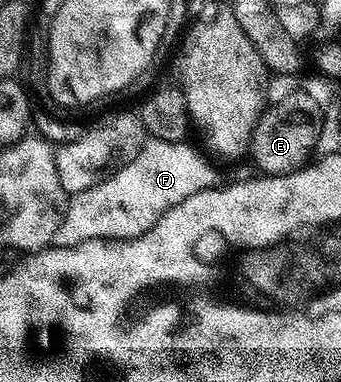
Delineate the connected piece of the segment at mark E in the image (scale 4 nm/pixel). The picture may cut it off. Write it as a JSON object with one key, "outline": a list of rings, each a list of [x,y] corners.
{"outline":[[[291,93],[277,105],[264,110],[255,124],[249,156],[263,175],[290,175],[304,166],[314,152],[322,123],[321,107],[305,93]]]}

